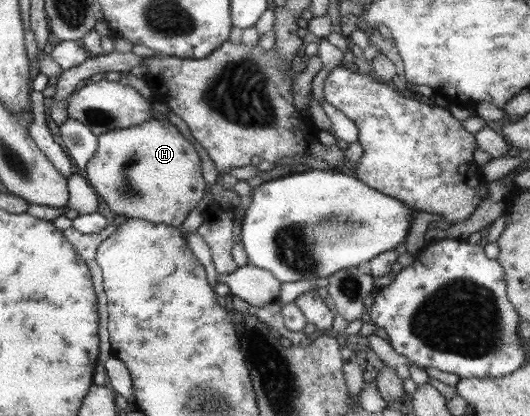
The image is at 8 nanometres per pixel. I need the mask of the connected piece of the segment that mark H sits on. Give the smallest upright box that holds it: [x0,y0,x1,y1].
[84,119,205,228]

